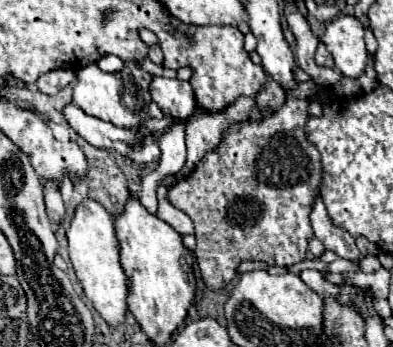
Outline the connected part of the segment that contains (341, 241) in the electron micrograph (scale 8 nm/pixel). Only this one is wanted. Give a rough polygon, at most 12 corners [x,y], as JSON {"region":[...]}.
{"region":[[320,196],[312,202],[314,236],[340,258],[362,256],[354,238],[332,224]]}

